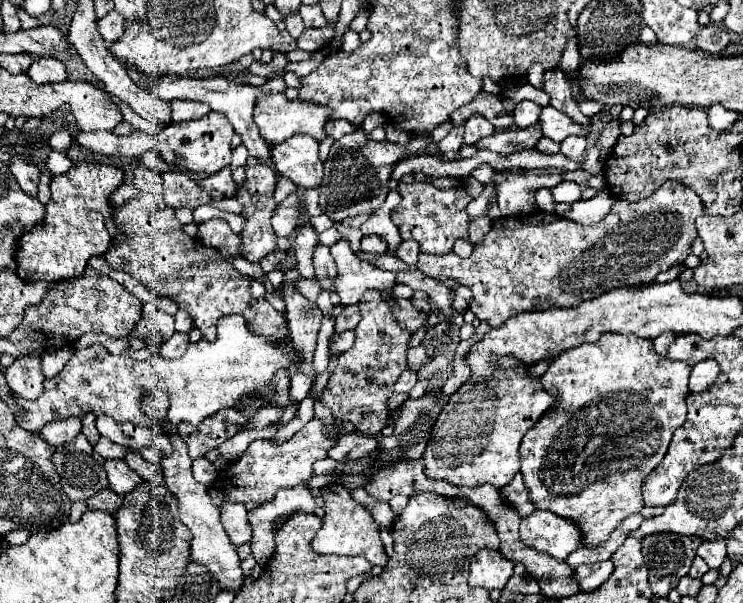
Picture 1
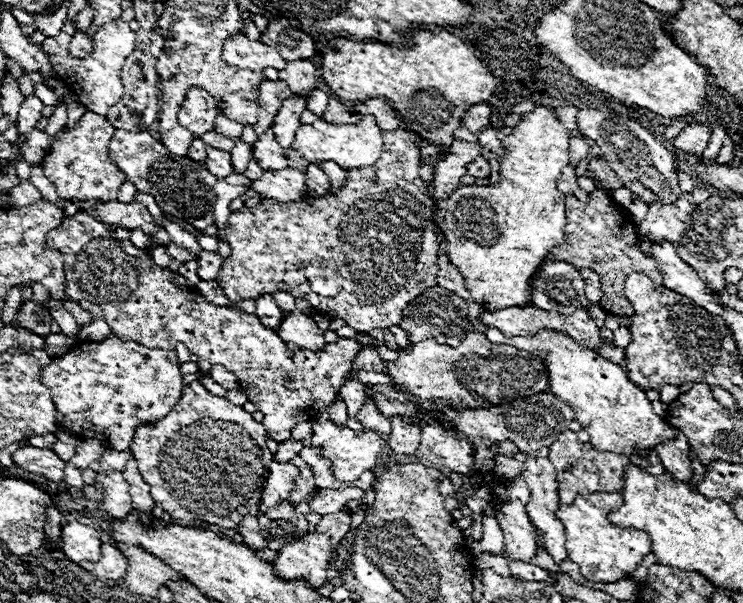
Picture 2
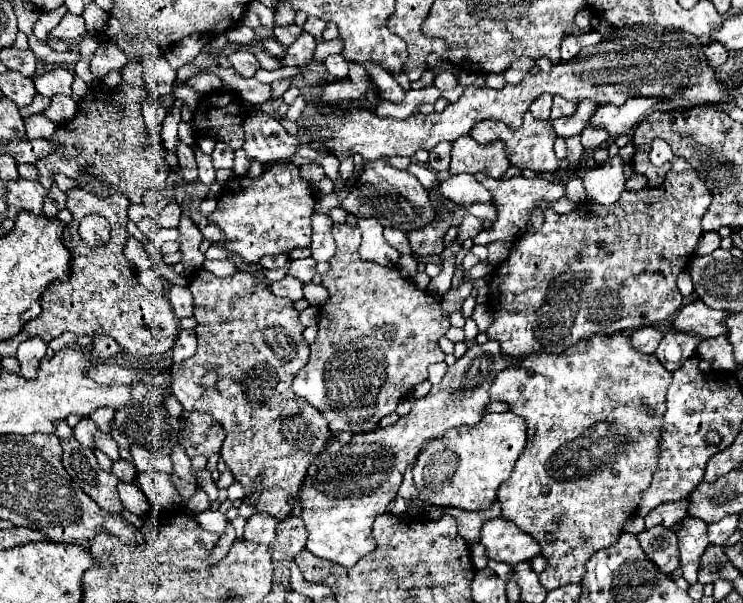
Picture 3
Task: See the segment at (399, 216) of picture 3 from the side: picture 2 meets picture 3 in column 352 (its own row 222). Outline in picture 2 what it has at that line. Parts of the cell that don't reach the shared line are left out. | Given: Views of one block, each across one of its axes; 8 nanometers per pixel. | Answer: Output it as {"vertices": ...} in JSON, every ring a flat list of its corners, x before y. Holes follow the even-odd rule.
{"vertices":[[116,130,110,140,110,156,118,164,122,172,126,172,128,178,140,192,152,194,162,208,164,214,174,216,178,220,190,220,190,226,196,228,198,234,204,234,204,230,214,224,214,184,216,176,210,174,202,162,194,162,186,156,180,156,180,162,174,162,172,156,168,156,166,148,154,140,148,132,126,132]]}

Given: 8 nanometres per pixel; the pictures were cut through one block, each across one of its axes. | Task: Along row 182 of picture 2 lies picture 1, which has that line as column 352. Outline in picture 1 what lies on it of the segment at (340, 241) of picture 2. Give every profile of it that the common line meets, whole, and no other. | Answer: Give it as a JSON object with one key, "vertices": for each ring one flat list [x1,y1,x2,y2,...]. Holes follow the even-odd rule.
{"vertices":[[378,290,364,292,358,306,362,320,354,328,356,342,338,358,328,386,322,392,322,404,332,410,336,420,352,422,358,432,376,436,388,424,388,398,394,390,394,384,398,376,408,368,406,350,410,332,396,322,390,306,384,302]]}

